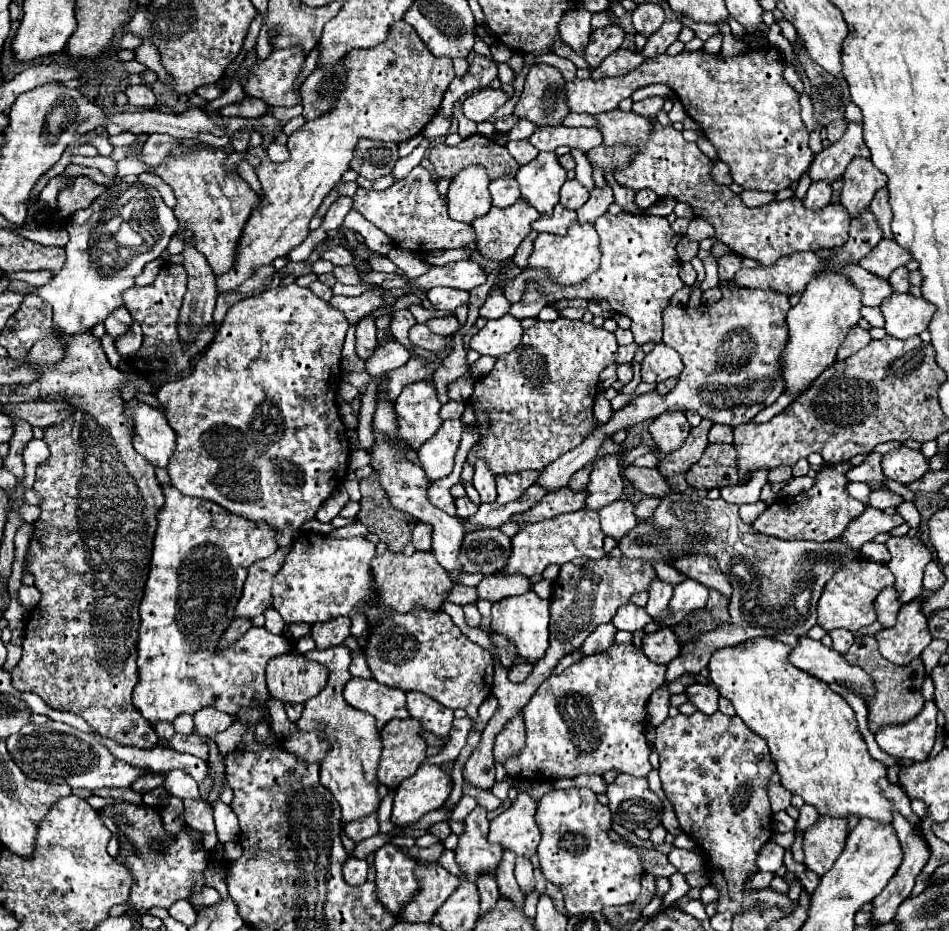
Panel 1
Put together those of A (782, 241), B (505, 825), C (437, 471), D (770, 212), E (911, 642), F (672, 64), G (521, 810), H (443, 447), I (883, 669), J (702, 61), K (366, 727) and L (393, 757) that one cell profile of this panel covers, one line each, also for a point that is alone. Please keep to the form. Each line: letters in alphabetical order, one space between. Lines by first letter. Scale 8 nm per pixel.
A D
B G
C H
E
F J
I
K
L

